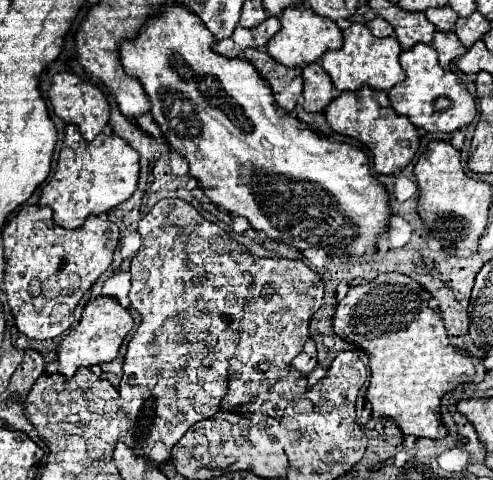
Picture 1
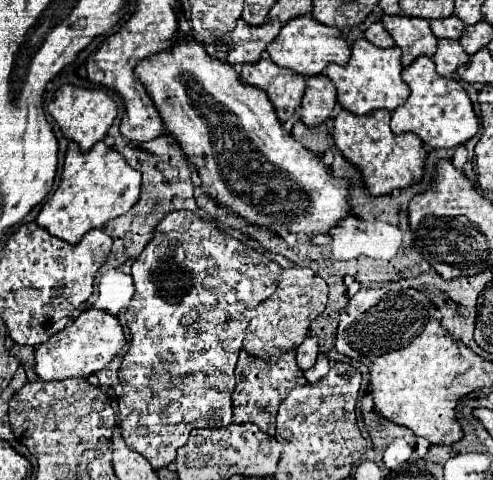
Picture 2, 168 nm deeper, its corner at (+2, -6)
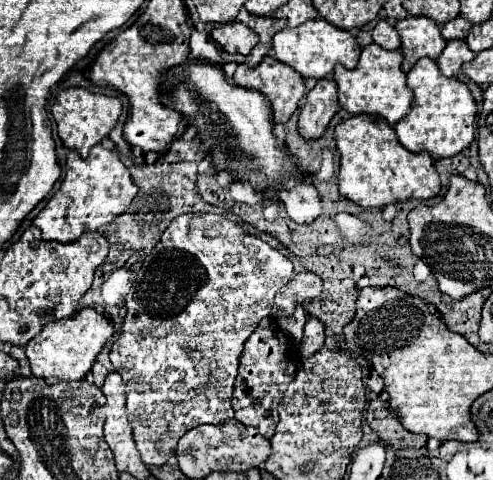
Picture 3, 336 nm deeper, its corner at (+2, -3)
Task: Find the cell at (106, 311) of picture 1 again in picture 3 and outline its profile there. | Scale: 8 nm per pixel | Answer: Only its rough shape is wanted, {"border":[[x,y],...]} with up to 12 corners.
{"border":[[92,307],[26,345],[32,375],[84,379],[114,323]]}

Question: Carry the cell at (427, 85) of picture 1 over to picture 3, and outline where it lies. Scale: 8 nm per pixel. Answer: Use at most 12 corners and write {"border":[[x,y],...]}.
{"border":[[420,59],[398,141],[434,159],[474,141],[476,103],[458,79]]}

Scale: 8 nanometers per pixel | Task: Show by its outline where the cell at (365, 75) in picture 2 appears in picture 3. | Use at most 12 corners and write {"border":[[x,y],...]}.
{"border":[[376,43],[356,69],[334,67],[338,101],[350,115],[408,113],[412,91],[402,51]]}

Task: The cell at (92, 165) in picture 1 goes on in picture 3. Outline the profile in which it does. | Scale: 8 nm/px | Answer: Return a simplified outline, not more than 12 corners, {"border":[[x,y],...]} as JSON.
{"border":[[70,151],[60,189],[32,223],[72,243],[136,193],[114,151]]}

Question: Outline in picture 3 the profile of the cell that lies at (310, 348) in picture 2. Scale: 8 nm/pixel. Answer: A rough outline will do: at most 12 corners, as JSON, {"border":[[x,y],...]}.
{"border":[[308,319],[300,355],[310,357],[324,345],[324,325]]}

